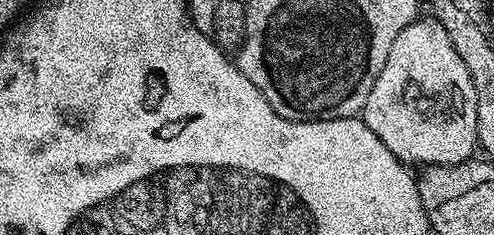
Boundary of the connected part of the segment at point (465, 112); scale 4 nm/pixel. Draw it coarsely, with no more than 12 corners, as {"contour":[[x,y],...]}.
{"contour":[[437,18],[392,42],[360,119],[407,166],[463,164],[476,86]]}

